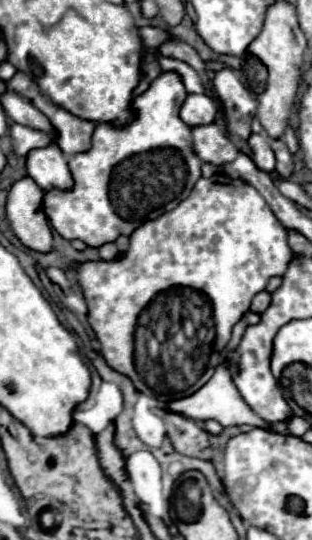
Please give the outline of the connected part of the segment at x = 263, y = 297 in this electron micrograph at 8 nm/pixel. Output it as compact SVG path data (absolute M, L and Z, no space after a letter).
M261 291L253 301L251 301L251 311L253 313L263 313L267 307L269 307L269 303L271 303L271 295L267 293L267 291Z

